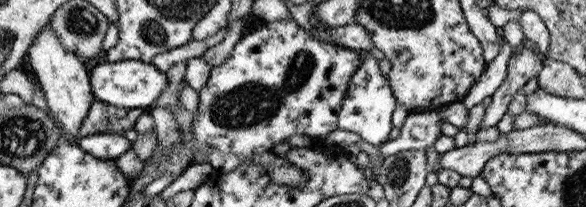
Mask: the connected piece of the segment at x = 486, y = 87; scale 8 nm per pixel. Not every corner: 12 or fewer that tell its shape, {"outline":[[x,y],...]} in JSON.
{"outline":[[498,32],[499,52],[461,98],[467,109],[502,84],[510,45]]}

